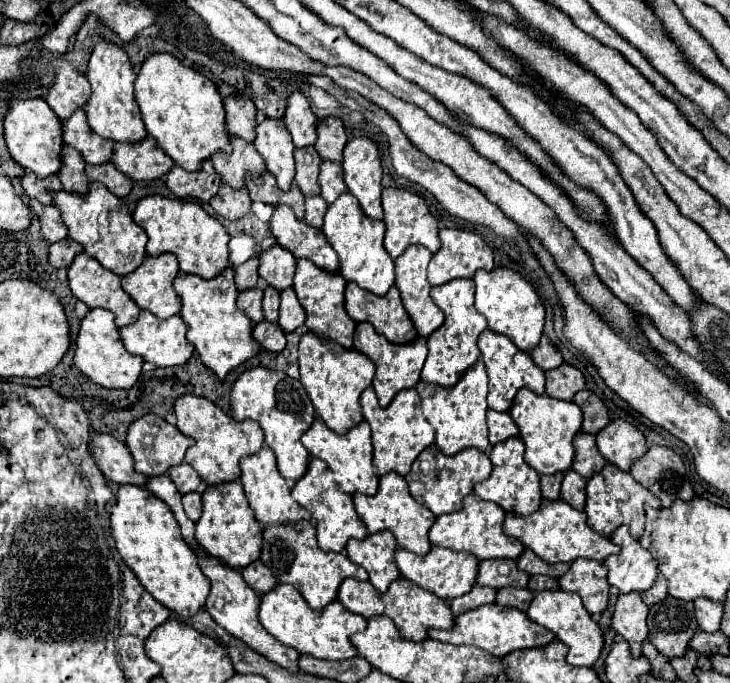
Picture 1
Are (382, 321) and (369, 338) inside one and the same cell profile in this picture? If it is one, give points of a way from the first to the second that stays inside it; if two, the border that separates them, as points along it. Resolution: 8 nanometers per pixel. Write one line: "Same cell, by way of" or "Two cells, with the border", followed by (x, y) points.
Two cells, with the border (356, 323), (371, 323), (381, 335), (387, 338), (387, 341), (394, 344), (412, 343), (418, 339), (418, 336)

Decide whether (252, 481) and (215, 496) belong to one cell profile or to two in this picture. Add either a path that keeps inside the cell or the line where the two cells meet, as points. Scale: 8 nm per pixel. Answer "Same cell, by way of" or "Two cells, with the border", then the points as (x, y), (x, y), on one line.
Two cells, with the border (240, 480), (240, 484), (243, 486), (244, 492), (246, 493), (250, 508), (254, 511), (255, 519), (259, 521), (260, 524), (263, 524), (265, 527)

